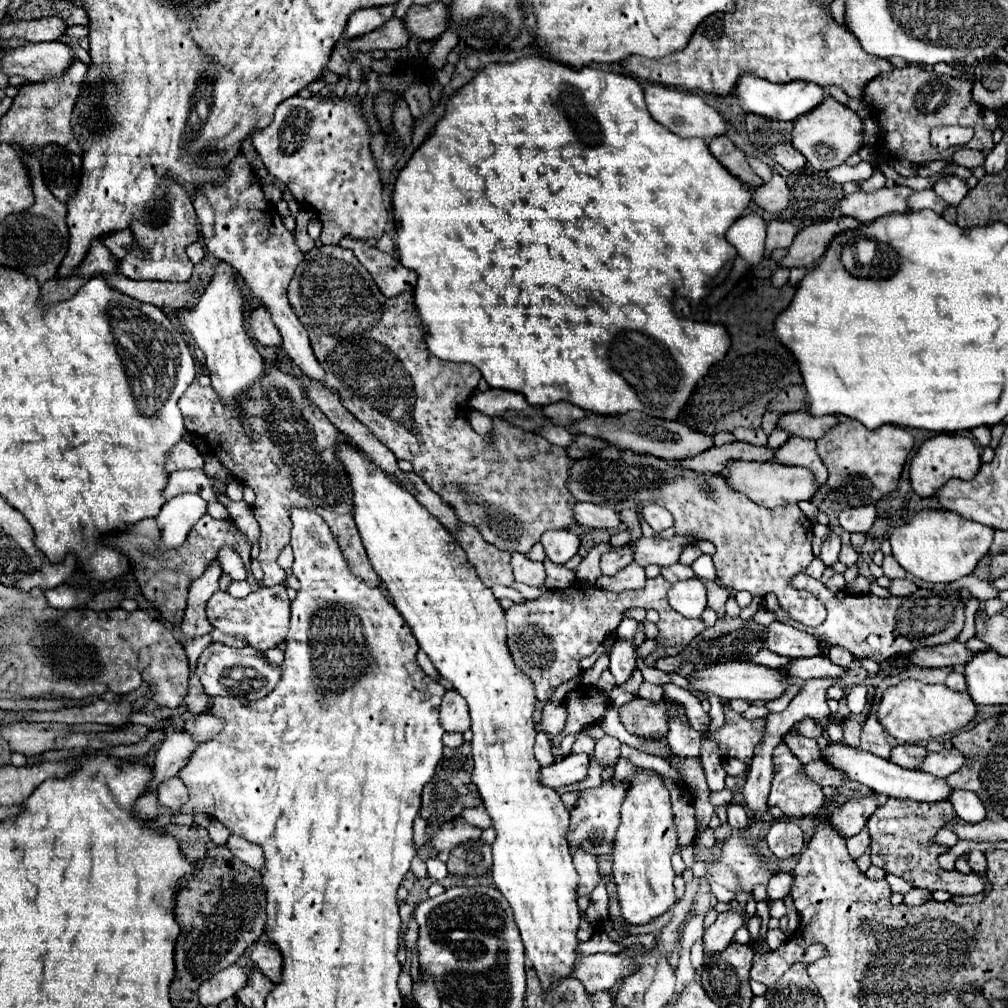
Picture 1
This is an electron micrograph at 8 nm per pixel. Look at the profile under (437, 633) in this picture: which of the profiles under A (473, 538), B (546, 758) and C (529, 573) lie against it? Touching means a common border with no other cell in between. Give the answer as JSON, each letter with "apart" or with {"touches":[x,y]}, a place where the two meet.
{"A":{"touches":[471,563]},"B":{"touches":[534,751]},"C":"apart"}

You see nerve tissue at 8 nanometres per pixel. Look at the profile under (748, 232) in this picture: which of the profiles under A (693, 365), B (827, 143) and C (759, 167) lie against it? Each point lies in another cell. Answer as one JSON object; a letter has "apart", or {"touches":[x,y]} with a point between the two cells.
{"A":{"touches":[727,238]},"B":"apart","C":"apart"}

